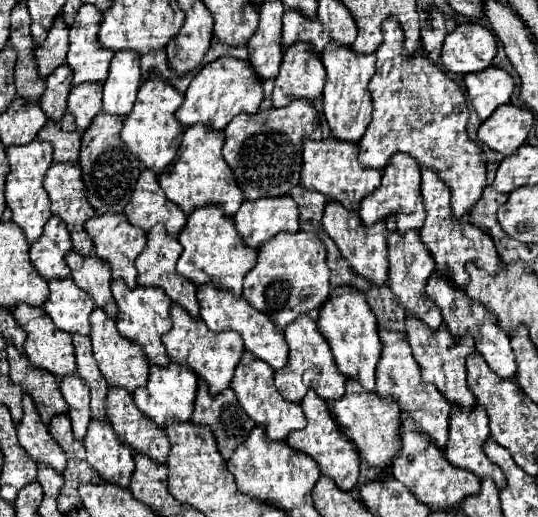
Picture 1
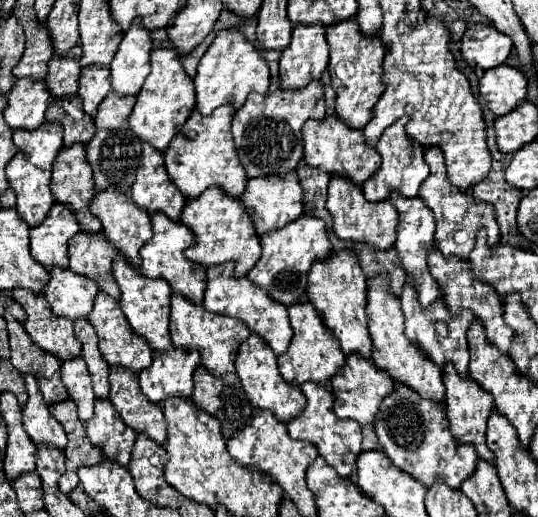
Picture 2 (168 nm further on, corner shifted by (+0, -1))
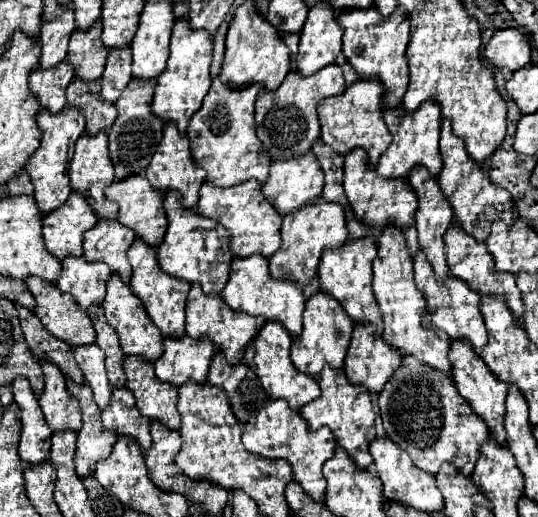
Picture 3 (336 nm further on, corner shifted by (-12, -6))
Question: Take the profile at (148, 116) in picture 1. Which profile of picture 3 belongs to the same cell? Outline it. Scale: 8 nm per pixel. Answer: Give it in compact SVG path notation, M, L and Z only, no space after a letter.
M184 18L176 20L174 30L172 30L172 42L170 42L170 58L168 58L166 70L158 78L152 110L162 120L176 122L180 132L186 132L192 112L196 112L200 108L200 104L210 88L212 50L214 50L214 40L212 40L210 32L192 32L192 28L188 28L188 20L184 20Z

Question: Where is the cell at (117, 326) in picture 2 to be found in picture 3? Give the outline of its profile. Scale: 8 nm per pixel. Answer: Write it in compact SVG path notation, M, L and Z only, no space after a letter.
M114 272L108 278L108 292L106 292L106 298L102 302L102 308L106 312L108 324L118 332L120 346L122 346L126 356L142 356L146 360L158 360L160 358L160 354L162 354L160 330L148 320L148 316L144 312L144 304L140 304L140 298L136 294L132 294L130 286L124 284L120 280L120 276L116 276Z

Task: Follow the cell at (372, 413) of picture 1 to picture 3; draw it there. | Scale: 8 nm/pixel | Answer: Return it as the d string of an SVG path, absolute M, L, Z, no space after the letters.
M354 326L348 356L344 360L344 372L352 384L362 384L368 390L380 392L400 362L400 352L388 348L384 338L376 336L372 328Z

